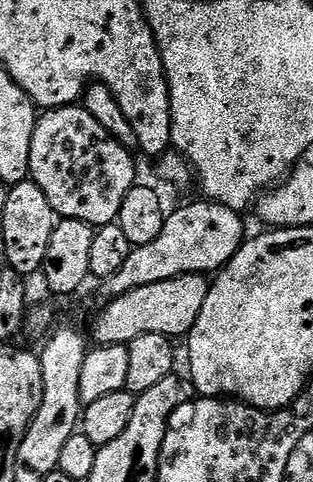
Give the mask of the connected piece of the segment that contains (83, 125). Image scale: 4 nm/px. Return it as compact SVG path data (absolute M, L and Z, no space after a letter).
M83 105L60 106L56 110L44 110L37 117L34 128L34 140L30 140L30 181L38 184L42 192L46 192L46 200L50 200L50 208L60 218L82 220L92 227L105 226L117 221L120 217L122 200L137 185L136 166L132 163L133 151L124 147L106 130L102 124L94 120L94 116Z

